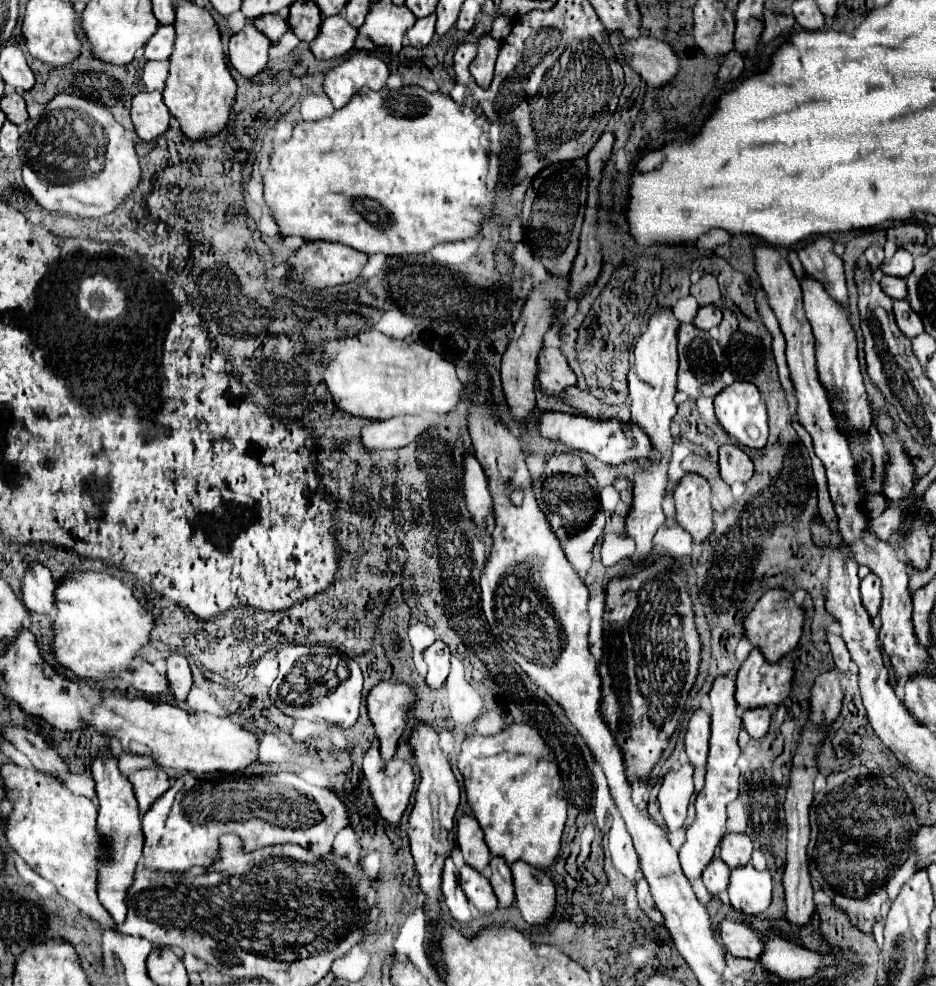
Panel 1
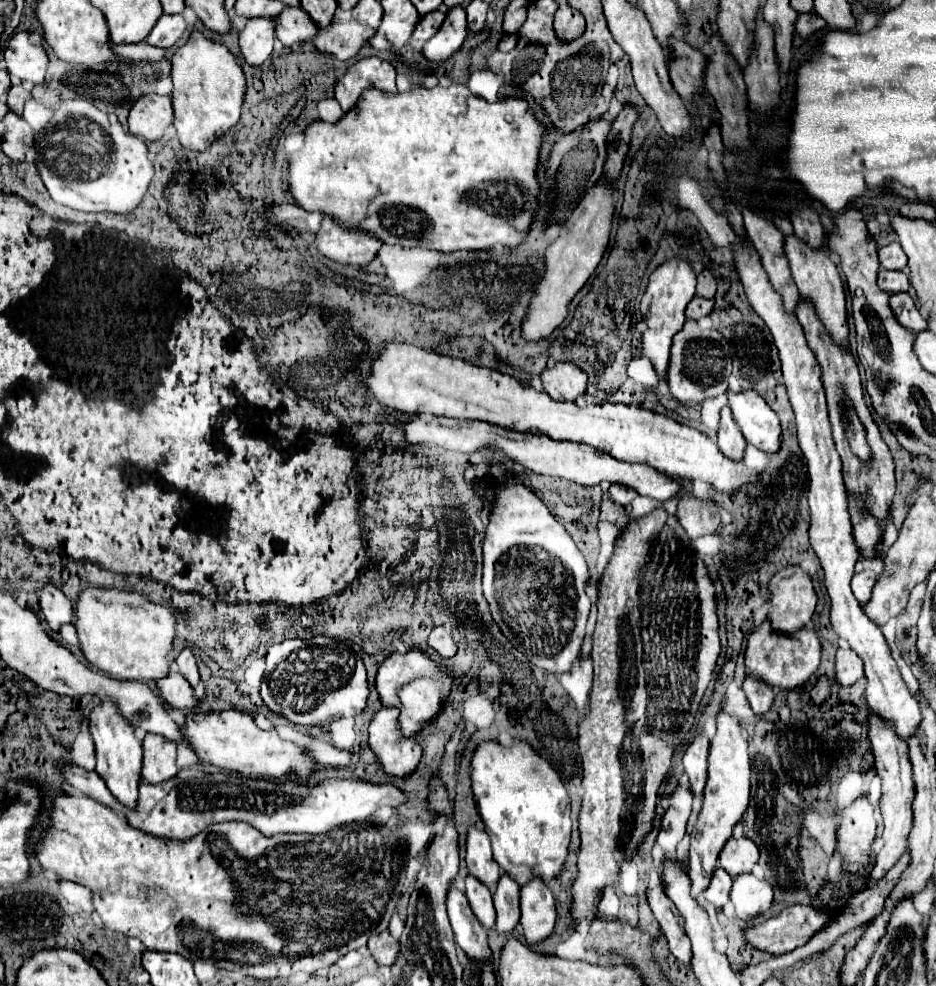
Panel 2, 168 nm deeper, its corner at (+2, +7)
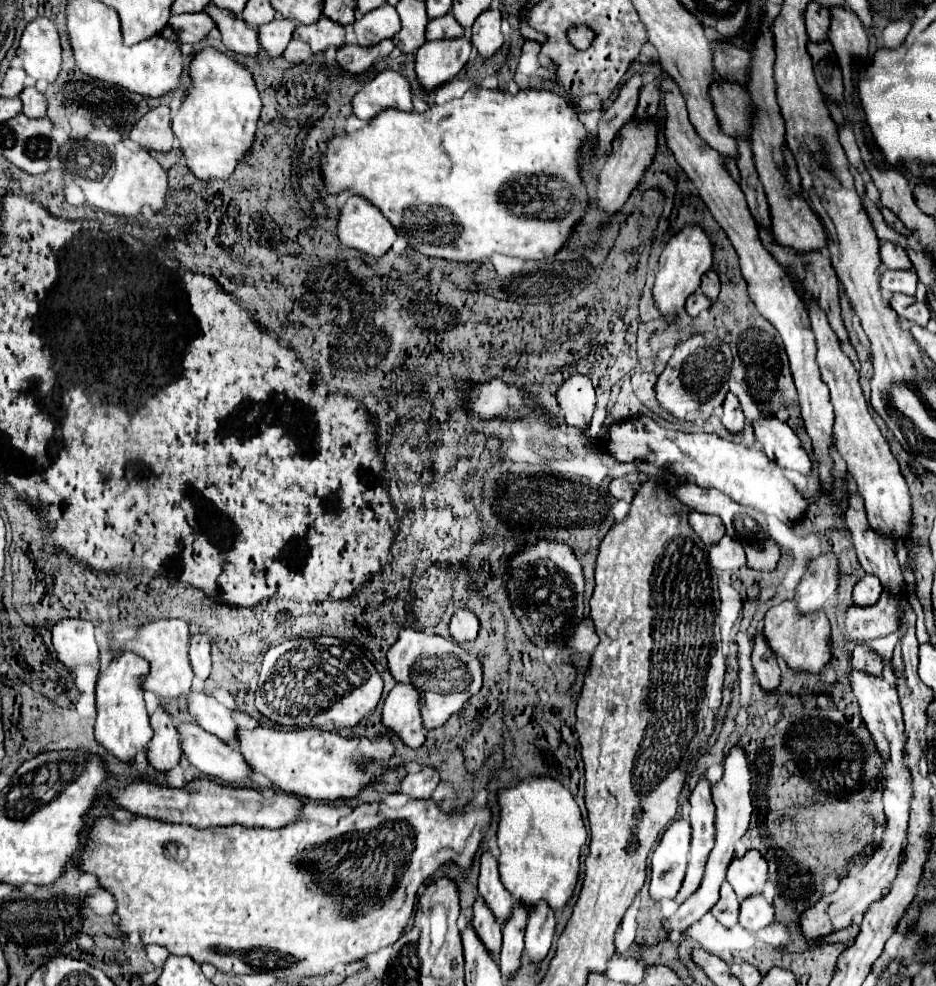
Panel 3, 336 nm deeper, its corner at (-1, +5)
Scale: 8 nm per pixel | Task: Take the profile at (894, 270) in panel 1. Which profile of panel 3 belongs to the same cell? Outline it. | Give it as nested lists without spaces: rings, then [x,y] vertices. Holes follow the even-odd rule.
[[[884,243],[880,247],[880,259],[888,269],[910,269],[912,267],[904,247],[896,243]]]

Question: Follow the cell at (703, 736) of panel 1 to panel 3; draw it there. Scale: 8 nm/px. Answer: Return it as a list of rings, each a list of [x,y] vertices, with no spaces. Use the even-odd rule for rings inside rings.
[[[700,779],[690,795],[690,825],[692,825],[692,849],[688,871],[682,883],[682,889],[676,895],[676,903],[682,905],[698,887],[704,875],[706,859],[714,847],[714,813],[716,807],[712,803],[712,793],[706,779]]]

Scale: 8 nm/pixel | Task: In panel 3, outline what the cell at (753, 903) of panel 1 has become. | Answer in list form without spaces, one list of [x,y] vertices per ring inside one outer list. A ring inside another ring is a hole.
[[[754,895],[740,903],[740,925],[748,931],[760,931],[774,919],[774,907],[762,897]]]

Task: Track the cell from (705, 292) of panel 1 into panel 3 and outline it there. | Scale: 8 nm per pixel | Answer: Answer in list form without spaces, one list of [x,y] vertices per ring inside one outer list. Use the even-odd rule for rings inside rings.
[[[710,269],[710,271],[706,271],[706,273],[702,275],[700,291],[702,291],[710,301],[714,301],[714,299],[718,297],[718,293],[720,293],[720,279],[718,279],[718,275],[716,275],[714,269]]]

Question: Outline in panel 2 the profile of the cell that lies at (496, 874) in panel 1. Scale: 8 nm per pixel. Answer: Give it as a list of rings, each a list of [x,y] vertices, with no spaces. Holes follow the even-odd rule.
[[[501,875],[493,891],[493,901],[497,909],[495,929],[499,933],[511,933],[519,923],[519,885]]]

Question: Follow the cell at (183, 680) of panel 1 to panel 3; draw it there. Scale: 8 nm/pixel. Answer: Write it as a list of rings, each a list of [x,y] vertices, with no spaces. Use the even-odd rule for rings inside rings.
[[[192,635],[190,641],[190,663],[194,675],[204,681],[210,675],[212,659],[210,659],[210,637],[208,635]]]

